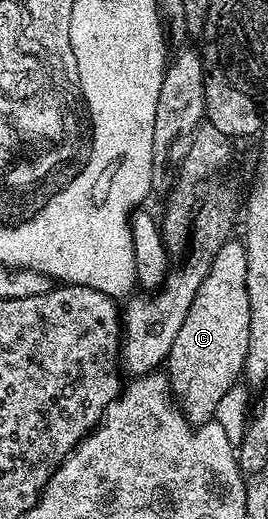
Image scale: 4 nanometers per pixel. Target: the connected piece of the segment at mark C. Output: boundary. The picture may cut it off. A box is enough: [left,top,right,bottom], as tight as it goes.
[165,239,249,426]

